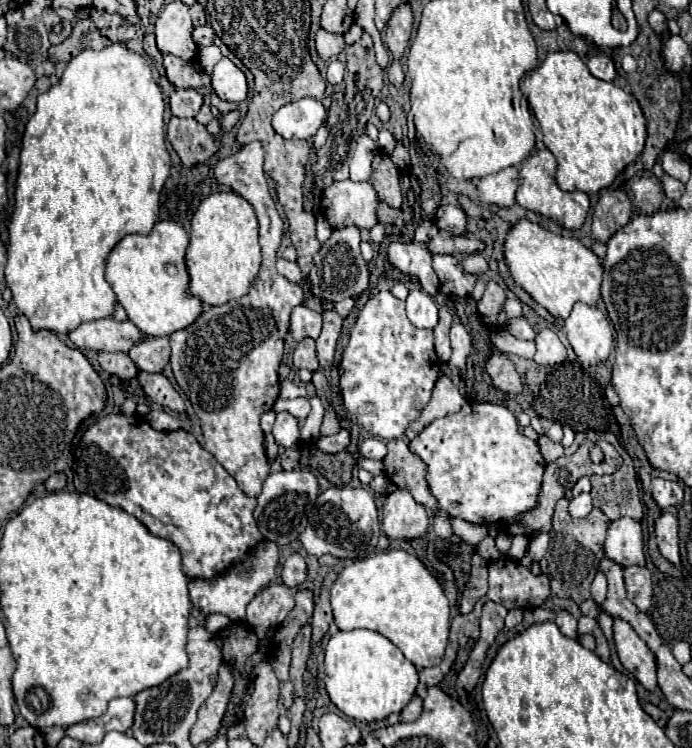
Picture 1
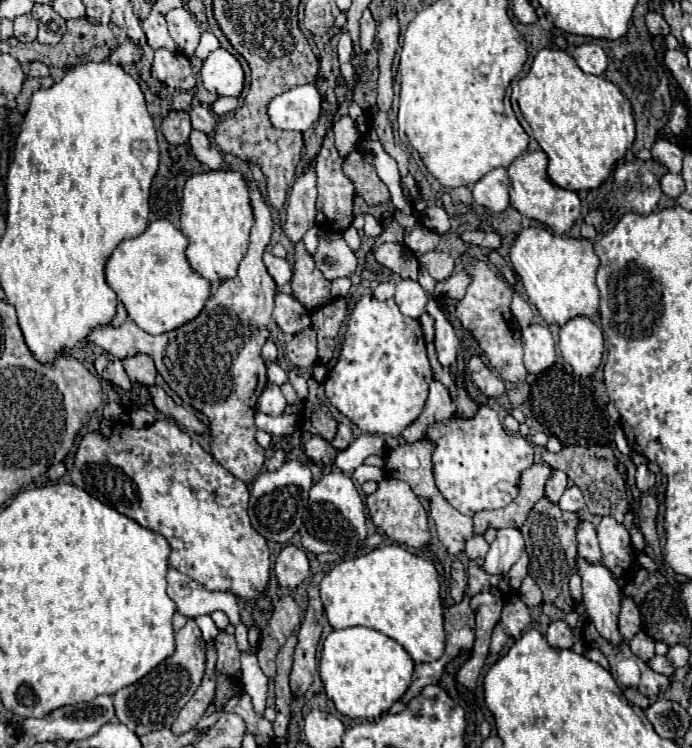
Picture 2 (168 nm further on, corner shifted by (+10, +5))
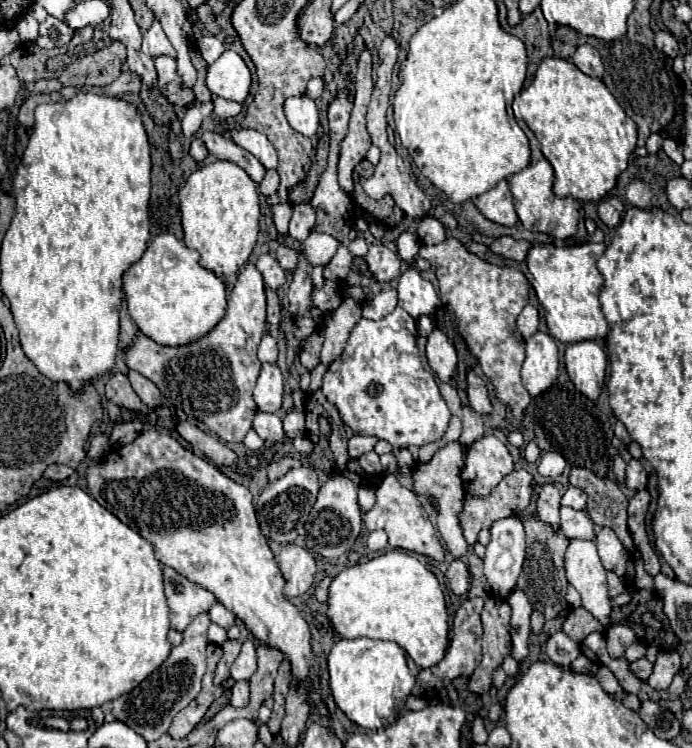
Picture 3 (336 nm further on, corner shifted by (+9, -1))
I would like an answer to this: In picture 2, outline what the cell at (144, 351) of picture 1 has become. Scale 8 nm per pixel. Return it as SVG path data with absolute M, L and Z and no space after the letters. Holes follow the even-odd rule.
M133 355L133 357L127 357L123 361L123 367L129 375L129 379L133 383L139 383L139 385L155 385L155 377L157 377L157 369L153 365L153 359L149 355Z

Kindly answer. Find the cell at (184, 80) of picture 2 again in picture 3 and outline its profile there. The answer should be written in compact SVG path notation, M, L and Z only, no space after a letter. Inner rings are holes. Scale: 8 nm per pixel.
M160 55L156 59L156 71L158 71L158 89L172 105L188 107L190 103L194 103L194 91L182 87L180 83L180 75L176 71L176 59Z

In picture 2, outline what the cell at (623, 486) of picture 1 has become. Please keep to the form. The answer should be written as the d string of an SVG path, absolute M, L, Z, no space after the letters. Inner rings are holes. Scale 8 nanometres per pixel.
M571 445L563 447L559 453L543 453L543 461L547 461L551 467L563 471L585 495L587 509L591 515L611 515L619 523L623 523L623 517L629 509L627 501L627 489L621 473L615 469L615 455L611 447L581 447L581 445Z

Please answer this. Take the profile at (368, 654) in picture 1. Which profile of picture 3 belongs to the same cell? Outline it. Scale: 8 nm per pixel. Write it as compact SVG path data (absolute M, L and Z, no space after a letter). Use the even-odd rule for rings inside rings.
M340 639L328 653L328 671L330 671L330 689L336 705L342 713L356 725L364 729L378 729L390 725L404 707L408 699L418 667L412 665L406 651L392 643L380 639Z

